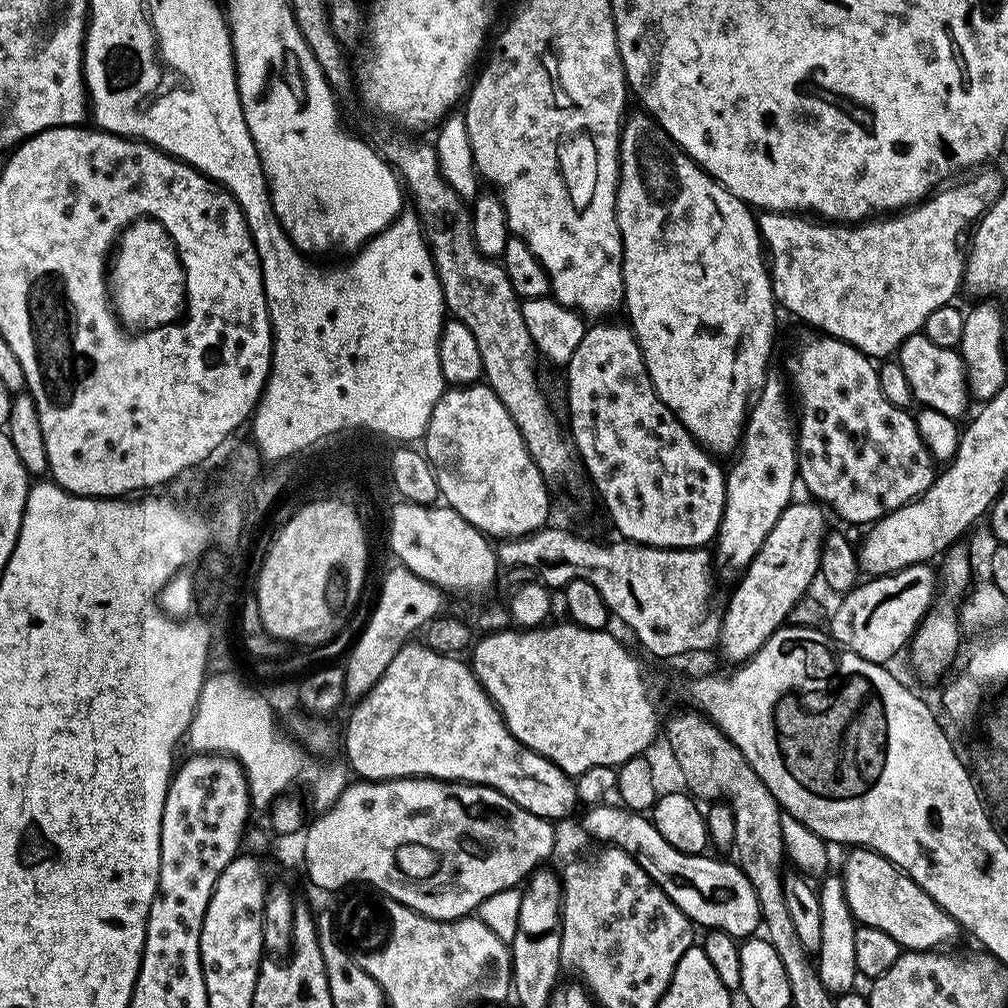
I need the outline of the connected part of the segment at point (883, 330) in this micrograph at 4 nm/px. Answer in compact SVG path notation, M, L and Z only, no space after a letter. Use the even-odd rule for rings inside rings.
M984 166L973 171L969 180L964 180L961 184L949 183L939 190L933 191L931 195L914 204L910 208L903 209L895 214L885 215L883 218L869 218L863 222L821 222L816 218L809 218L804 214L793 214L791 212L765 212L761 211L758 216L758 227L760 229L760 239L766 249L767 259L770 261L770 275L772 277L772 297L776 299L777 305L784 308L792 316L797 316L800 320L805 320L809 324L809 329L819 330L825 336L833 336L835 340L845 340L848 344L855 346L859 352L863 352L869 358L888 358L899 349L900 343L906 338L917 335L925 327L927 319L934 310L939 307L951 305L956 299L956 291L961 291L964 279L964 266L966 263L966 233L979 221L984 212L997 200L1006 187L1006 180L996 166Z

